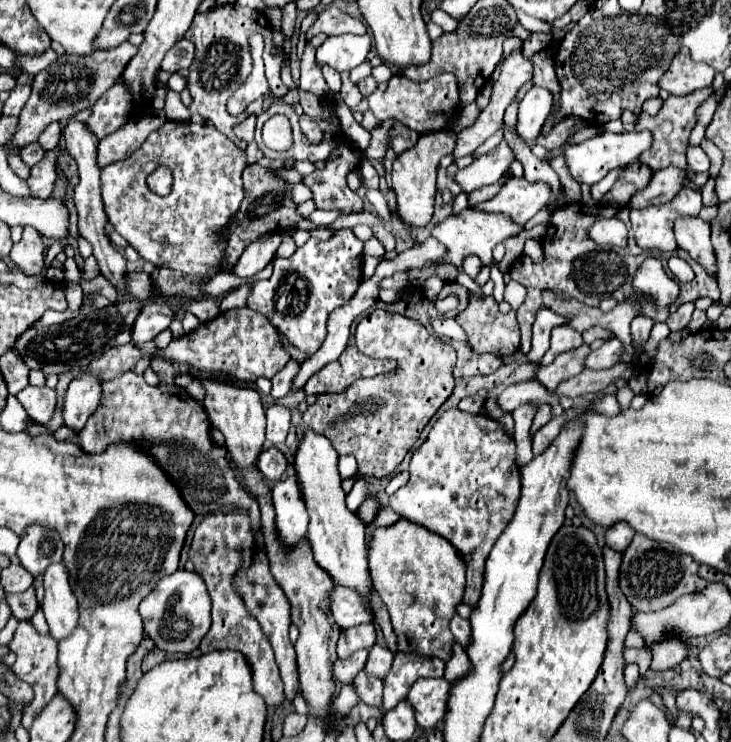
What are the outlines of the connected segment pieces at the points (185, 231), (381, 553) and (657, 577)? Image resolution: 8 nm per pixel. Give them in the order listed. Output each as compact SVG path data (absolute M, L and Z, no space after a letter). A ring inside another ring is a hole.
M166 122L158 130L154 130L142 146L130 154L122 162L108 164L102 168L102 200L108 222L114 230L128 240L128 244L150 264L158 268L178 270L184 276L192 276L196 280L214 278L224 272L224 240L220 238L220 230L228 224L228 220L240 208L244 198L242 188L242 170L248 166L246 152L232 144L228 136L220 134L214 126L192 124L192 122ZM158 166L168 166L174 176L174 188L168 196L158 196L148 190L146 178Z
M400 518L392 526L382 526L376 528L370 536L370 550L368 550L368 564L370 564L370 576L374 590L378 592L382 602L386 606L390 616L392 616L392 626L397 636L398 651L416 652L420 656L428 658L440 658L448 660L450 658L450 648L454 642L454 636L448 628L448 622L456 614L456 604L462 602L464 594L464 584L466 584L466 568L462 556L452 548L452 544L426 530L420 524L408 522L406 518Z
M636 534L634 540L628 544L628 548L622 554L620 564L620 590L628 598L630 606L640 612L652 612L662 610L664 606L670 606L678 596L700 592L708 586L706 580L698 578L698 562L688 558L684 552L674 552L674 548L666 542L656 542L650 538L644 538L642 534Z

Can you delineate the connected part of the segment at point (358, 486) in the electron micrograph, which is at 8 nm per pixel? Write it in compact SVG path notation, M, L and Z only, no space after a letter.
M360 478L356 484L354 484L354 488L350 490L350 494L346 496L346 504L348 504L348 510L358 510L360 508L360 504L364 502L364 496L366 496L366 492L368 492L368 484Z

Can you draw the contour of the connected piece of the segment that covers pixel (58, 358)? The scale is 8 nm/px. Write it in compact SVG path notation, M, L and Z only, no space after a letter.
M130 300L130 302L116 302L112 308L102 308L98 310L98 314L92 308L56 326L40 326L36 322L16 338L14 350L16 354L20 354L20 358L24 358L24 364L30 370L42 370L44 376L50 374L60 376L64 372L74 372L86 368L90 360L100 358L104 350L132 342L132 324L138 314L140 314L140 302Z

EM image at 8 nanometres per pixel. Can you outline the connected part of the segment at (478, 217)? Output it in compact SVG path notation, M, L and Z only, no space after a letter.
M466 208L460 214L448 216L446 220L442 220L432 228L432 236L446 246L446 254L440 260L436 260L436 264L454 264L460 268L464 258L474 254L482 260L482 266L488 266L492 264L494 246L510 236L516 236L518 232L522 232L522 226L516 226L506 214L488 214L488 212L476 212Z

